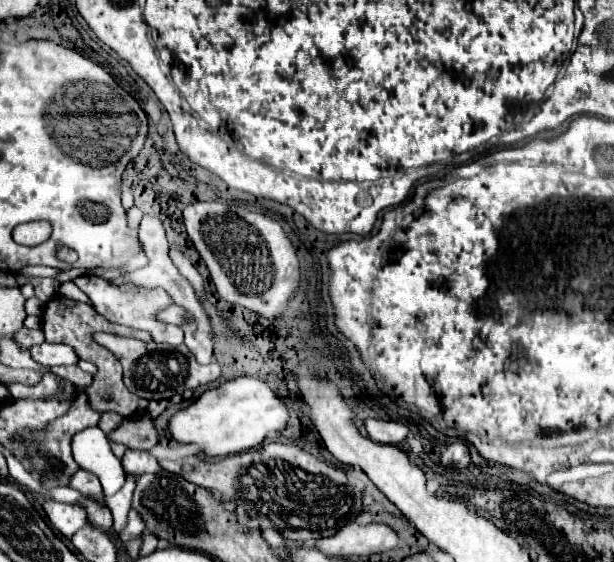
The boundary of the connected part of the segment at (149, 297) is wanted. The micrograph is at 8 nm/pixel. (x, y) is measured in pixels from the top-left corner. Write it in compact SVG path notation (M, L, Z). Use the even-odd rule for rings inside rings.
M79 276L73 280L91 300L95 310L105 316L107 320L115 322L115 324L123 324L123 326L131 326L131 328L139 328L151 334L153 342L163 342L163 344L171 344L171 346L179 346L183 342L183 332L179 326L173 324L163 324L155 320L155 312L159 312L161 308L165 308L167 304L171 304L171 298L167 296L167 292L161 292L161 288L157 290L135 290L135 292L121 292L119 286L111 286L107 280L101 278L91 278L91 276Z

